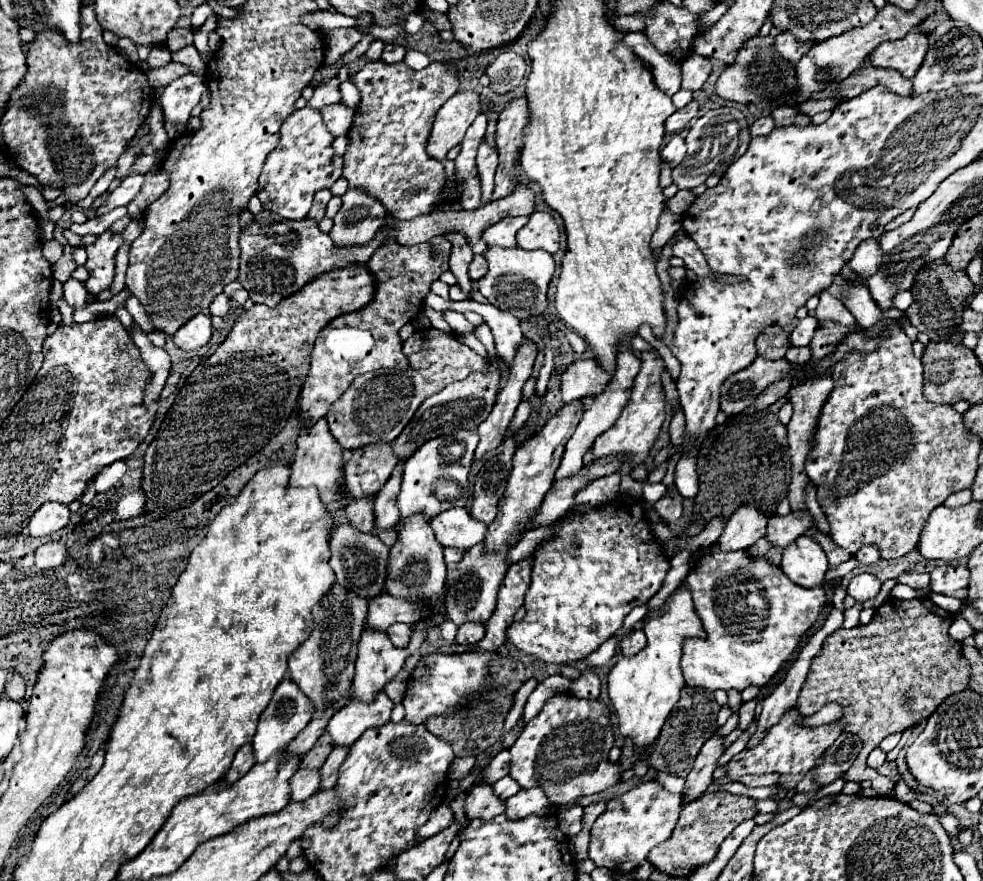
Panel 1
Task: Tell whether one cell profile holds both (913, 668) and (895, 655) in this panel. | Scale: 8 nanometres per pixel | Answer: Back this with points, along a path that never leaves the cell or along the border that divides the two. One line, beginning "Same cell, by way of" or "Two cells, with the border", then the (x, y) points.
Same cell, by way of (902, 664)

